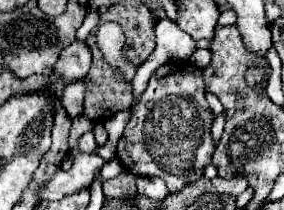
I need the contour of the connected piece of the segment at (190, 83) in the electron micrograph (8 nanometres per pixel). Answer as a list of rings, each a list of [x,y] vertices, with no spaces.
[[[168,62],[162,64],[148,82],[148,88],[140,98],[132,104],[130,108],[132,116],[124,128],[124,134],[118,142],[116,158],[120,164],[130,170],[136,176],[156,176],[162,178],[168,186],[170,192],[176,192],[204,176],[204,166],[212,162],[214,154],[214,140],[210,136],[210,126],[212,126],[212,110],[204,98],[204,80],[202,80],[202,70],[192,66],[190,62]]]

